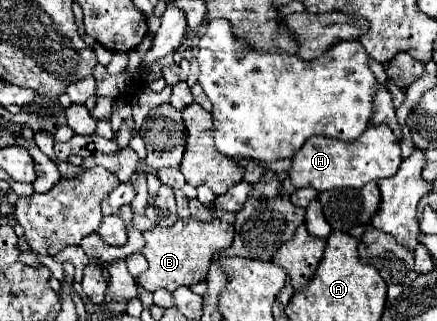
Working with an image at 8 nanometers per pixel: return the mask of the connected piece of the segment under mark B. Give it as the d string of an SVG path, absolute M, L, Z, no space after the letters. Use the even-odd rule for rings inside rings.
M191 217L189 221L179 219L175 227L169 229L163 227L147 229L143 231L143 237L145 237L145 247L141 249L141 255L147 259L149 269L135 277L137 285L149 293L157 289L175 291L181 285L189 287L199 281L205 281L213 253L227 249L233 241L233 223L225 219L213 219L211 223L201 223Z

